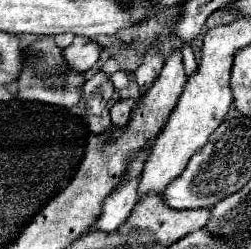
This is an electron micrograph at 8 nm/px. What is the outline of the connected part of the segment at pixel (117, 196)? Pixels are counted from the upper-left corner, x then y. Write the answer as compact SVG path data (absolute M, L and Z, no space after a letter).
M131 179L127 187L119 187L113 191L105 203L103 203L103 213L97 219L97 227L105 233L113 233L119 229L119 225L125 223L129 217L131 209L139 201L139 179Z

